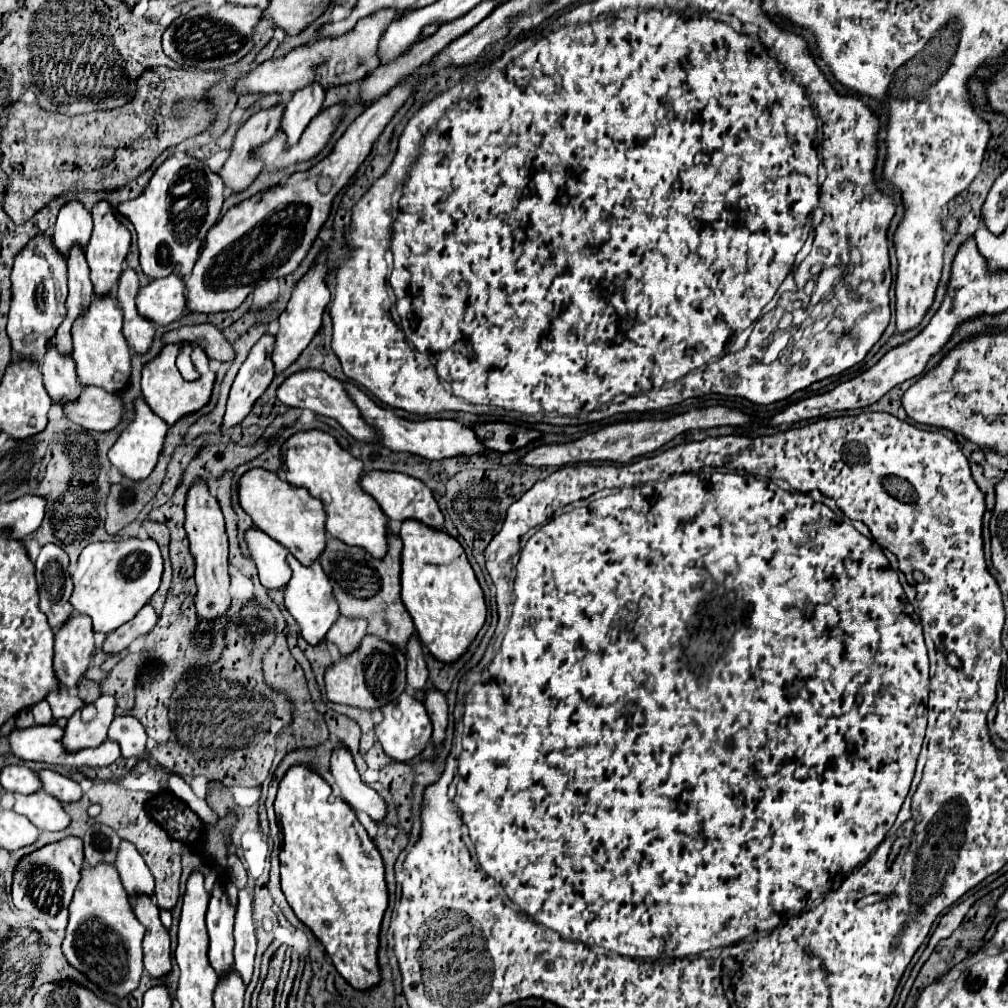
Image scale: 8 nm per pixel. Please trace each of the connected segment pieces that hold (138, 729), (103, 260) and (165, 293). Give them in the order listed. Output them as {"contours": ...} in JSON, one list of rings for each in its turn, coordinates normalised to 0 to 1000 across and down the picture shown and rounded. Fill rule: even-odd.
{"contours":[[[[115,710],[109,720],[109,732],[121,742],[121,750],[141,750],[145,746],[145,726],[133,710]]],[[[97,200],[91,206],[91,218],[93,218],[93,228],[89,242],[85,246],[85,258],[89,264],[93,292],[111,292],[115,290],[115,280],[123,270],[123,256],[129,250],[129,230],[125,228],[125,224],[119,222],[119,216],[115,214],[115,210],[109,206],[107,200]]],[[[177,272],[151,278],[147,284],[139,286],[135,296],[135,306],[143,315],[157,323],[165,323],[185,310],[183,306],[183,278]]]]}

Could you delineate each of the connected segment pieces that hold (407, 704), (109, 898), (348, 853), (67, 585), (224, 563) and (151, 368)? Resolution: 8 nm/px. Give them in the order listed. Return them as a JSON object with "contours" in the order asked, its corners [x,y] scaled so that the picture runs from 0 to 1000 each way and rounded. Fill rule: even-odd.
{"contours":[[[[403,687],[389,698],[379,700],[379,716],[373,718],[373,732],[379,738],[381,746],[393,754],[393,756],[405,756],[411,750],[415,750],[423,738],[427,736],[429,730],[429,716],[423,708],[423,702],[419,696],[411,694],[409,690],[405,690]]],[[[85,859],[69,897],[69,915],[62,935],[62,946],[71,960],[81,964],[99,984],[123,990],[133,984],[143,964],[141,958],[143,919],[133,911],[127,887],[113,859]]],[[[290,760],[278,776],[274,810],[280,825],[280,885],[294,909],[321,937],[335,966],[353,982],[377,976],[377,917],[385,901],[381,857],[349,802],[331,792],[325,776],[304,760]]],[[[46,540],[36,556],[36,575],[40,587],[40,605],[46,609],[52,625],[58,625],[71,609],[67,597],[71,575],[67,569],[67,550],[54,540]]],[[[202,476],[194,478],[185,496],[185,528],[188,534],[188,546],[194,556],[194,605],[198,613],[212,615],[228,603],[228,571],[226,571],[226,534],[222,526],[222,512],[218,508],[216,496],[208,492]]],[[[167,341],[157,351],[157,355],[151,357],[149,361],[145,361],[143,367],[141,367],[141,393],[147,399],[147,403],[151,405],[151,409],[155,413],[159,413],[167,423],[173,423],[179,415],[200,407],[206,401],[206,397],[208,397],[208,391],[210,391],[210,385],[212,385],[212,377],[214,377],[214,371],[208,367],[206,353],[194,341],[192,341],[192,349],[190,349],[190,359],[192,359],[194,367],[198,367],[200,375],[194,377],[194,379],[181,377],[179,369],[175,367],[177,349],[179,349],[179,343],[177,341]]]]}

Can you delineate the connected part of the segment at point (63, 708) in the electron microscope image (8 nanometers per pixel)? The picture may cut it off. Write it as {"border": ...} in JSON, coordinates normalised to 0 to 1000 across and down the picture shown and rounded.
{"border":[[[58,681],[56,685],[52,685],[48,688],[46,696],[50,698],[54,712],[69,712],[75,704],[79,704],[83,700],[83,696],[77,690],[69,690],[63,681]]]}

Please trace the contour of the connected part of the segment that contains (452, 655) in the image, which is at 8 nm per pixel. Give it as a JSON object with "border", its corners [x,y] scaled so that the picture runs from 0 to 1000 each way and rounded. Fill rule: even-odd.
{"border":[[[401,518],[397,522],[399,546],[399,597],[411,617],[415,635],[425,643],[425,647],[438,659],[450,659],[468,639],[472,629],[482,617],[482,597],[480,587],[470,571],[470,565],[456,542],[456,538],[442,528],[429,526],[417,518]]]}

